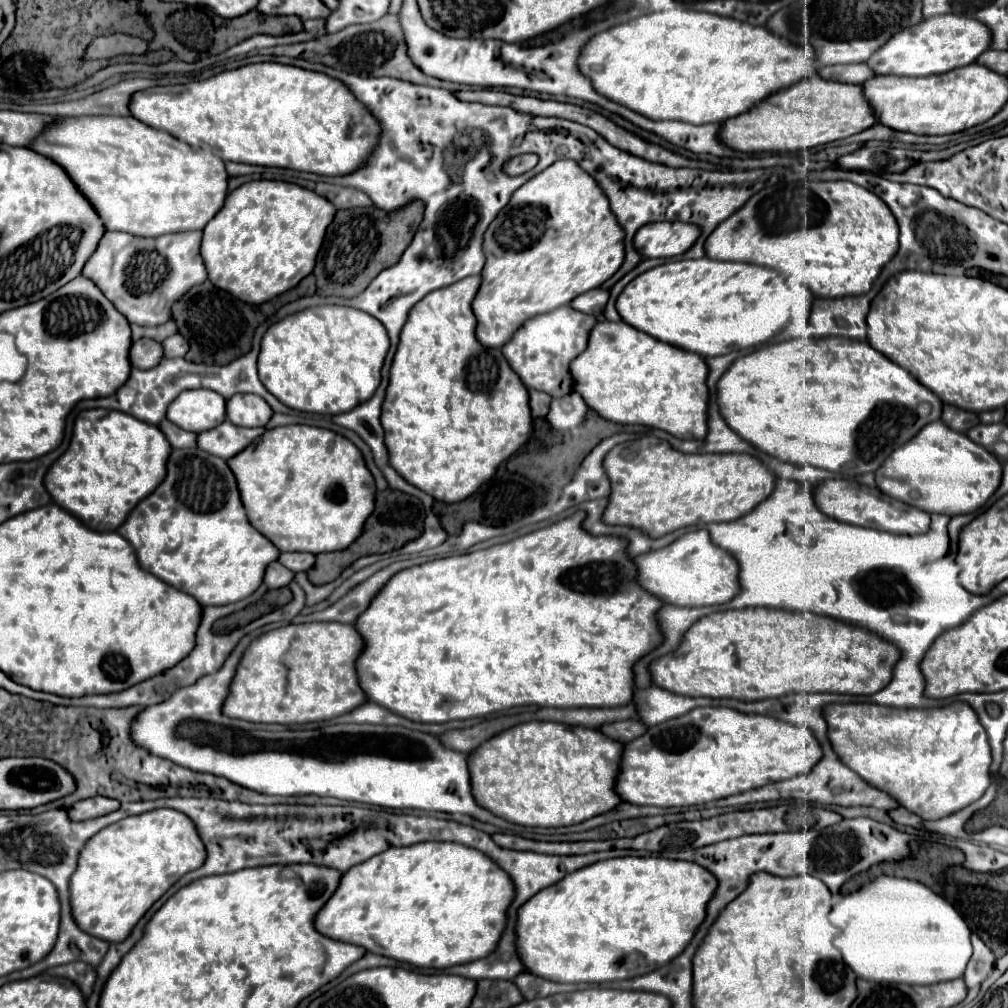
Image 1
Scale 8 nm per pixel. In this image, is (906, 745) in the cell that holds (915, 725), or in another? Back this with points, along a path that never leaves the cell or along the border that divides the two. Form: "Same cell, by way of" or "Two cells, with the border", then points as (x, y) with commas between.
Same cell, by way of (906, 731)

